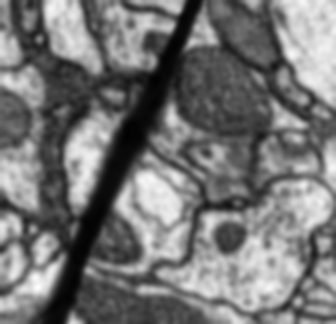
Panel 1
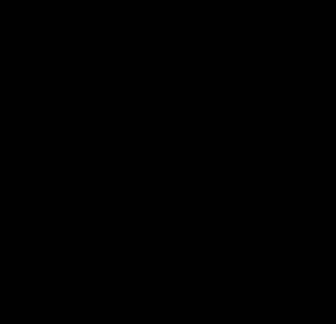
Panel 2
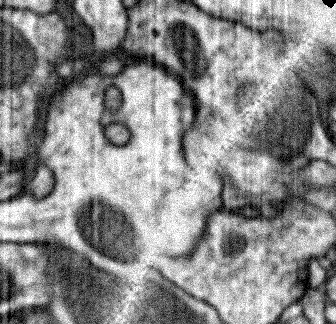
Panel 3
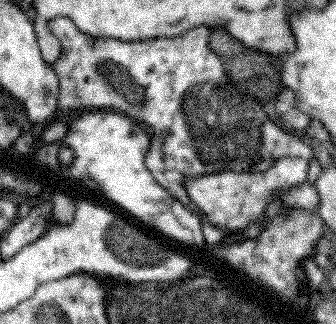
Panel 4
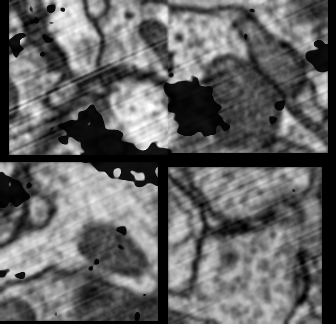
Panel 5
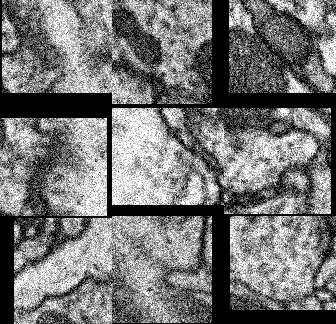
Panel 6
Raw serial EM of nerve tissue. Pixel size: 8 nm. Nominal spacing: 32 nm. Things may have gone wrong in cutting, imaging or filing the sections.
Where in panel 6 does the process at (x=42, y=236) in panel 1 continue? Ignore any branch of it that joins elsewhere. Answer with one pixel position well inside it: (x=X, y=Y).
(x=32, y=251)

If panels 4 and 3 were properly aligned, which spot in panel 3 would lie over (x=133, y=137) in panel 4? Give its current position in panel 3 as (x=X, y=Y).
(x=177, y=107)

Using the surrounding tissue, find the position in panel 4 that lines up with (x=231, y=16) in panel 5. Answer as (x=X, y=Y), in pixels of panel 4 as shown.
(x=203, y=35)

